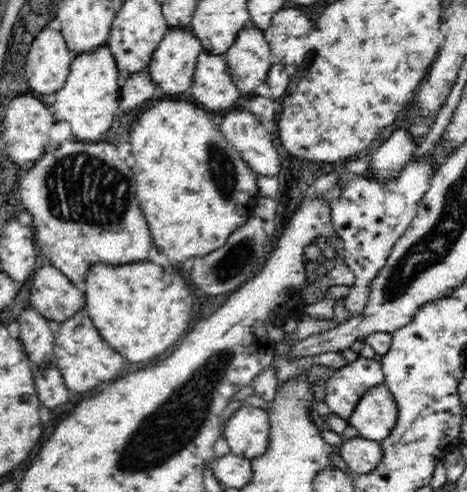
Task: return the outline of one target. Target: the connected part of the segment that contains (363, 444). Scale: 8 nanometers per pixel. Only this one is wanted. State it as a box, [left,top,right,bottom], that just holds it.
[336,436,383,476]

